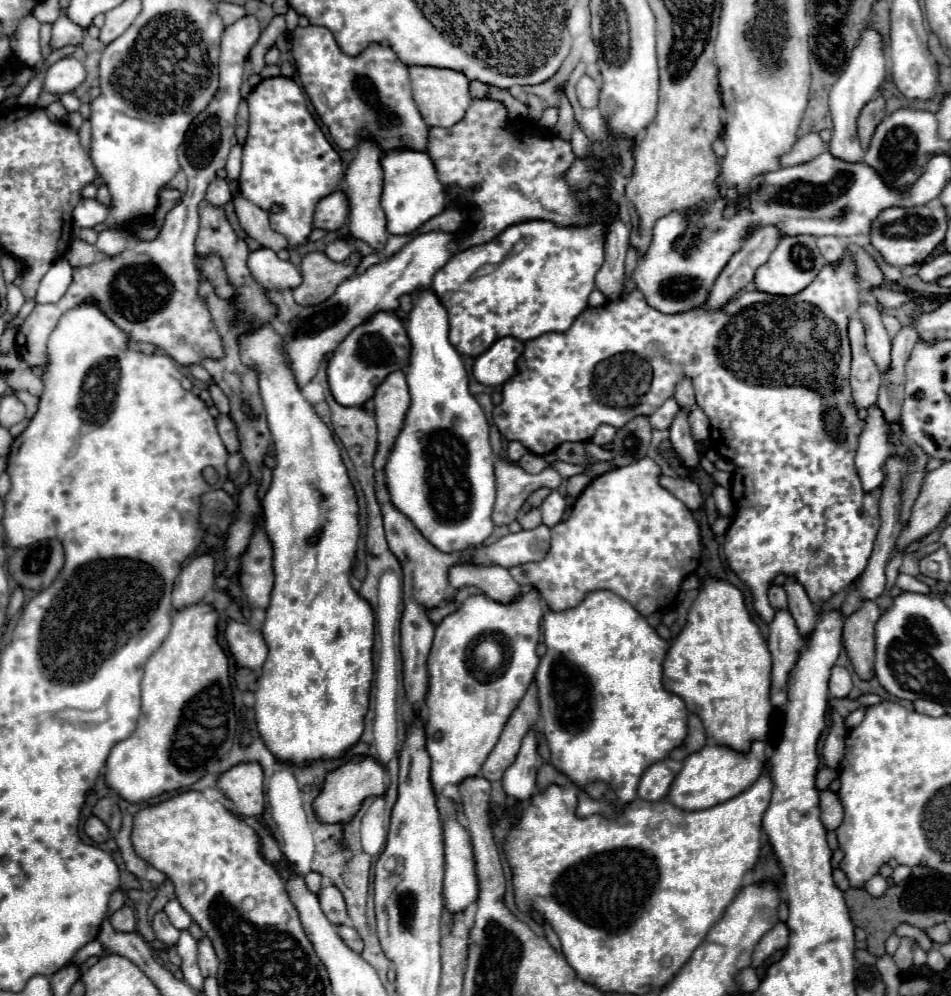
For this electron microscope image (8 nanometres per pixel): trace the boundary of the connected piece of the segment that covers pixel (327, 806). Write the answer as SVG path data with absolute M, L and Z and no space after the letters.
M356 755L342 767L330 771L326 775L324 787L320 795L314 799L314 813L320 823L334 825L334 823L350 823L366 797L384 797L388 789L388 773L386 769L372 757L372 755Z

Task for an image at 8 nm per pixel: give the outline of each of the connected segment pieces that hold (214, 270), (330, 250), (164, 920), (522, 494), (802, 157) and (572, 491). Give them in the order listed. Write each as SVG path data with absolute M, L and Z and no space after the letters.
M198 257L198 271L200 271L206 279L212 281L212 285L214 285L214 289L216 289L216 293L218 293L220 297L228 299L228 297L234 295L232 285L226 281L224 265L222 265L222 261L220 261L218 257L206 257L206 259Z
M336 239L336 241L328 243L328 247L326 247L326 257L330 257L332 261L344 261L352 251L354 251L354 249L352 249L346 241Z
M164 911L156 913L156 917L152 921L152 929L156 933L156 939L160 939L164 945L168 945L168 947L176 945L180 931L174 925L170 925L170 921L168 921L168 917L166 917Z
M496 459L494 473L496 473L496 503L492 519L496 525L510 525L512 521L516 521L520 507L524 505L524 501L532 491L540 487L558 489L562 481L554 467L548 467L548 473L530 475L510 459Z
M806 133L804 137L800 137L794 147L780 157L782 165L800 165L800 161L810 161L812 157L816 157L816 153L820 153L820 149L824 149L824 141L820 139L818 133Z
M574 475L574 477L570 477L570 481L568 481L568 495L578 497L578 495L586 489L586 485L588 485L590 481L592 481L592 479L590 479L588 475Z

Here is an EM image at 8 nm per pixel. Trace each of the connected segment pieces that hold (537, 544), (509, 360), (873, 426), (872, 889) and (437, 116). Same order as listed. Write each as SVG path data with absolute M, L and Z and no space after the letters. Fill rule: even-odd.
M538 525L530 531L508 533L500 541L478 549L478 563L498 563L502 567L512 567L528 561L540 561L550 549L550 529Z
M516 337L498 339L486 353L474 361L474 377L482 385L504 385L518 373L518 359L524 353L524 343Z
M878 405L868 407L868 417L864 419L864 429L860 433L860 443L858 443L858 451L856 451L856 471L860 475L862 487L866 493L874 491L874 489L882 489L886 483L886 461L890 457L896 457L900 461L904 461L906 465L912 461L912 449L900 441L902 439L902 425L898 421L888 421L884 417L884 411ZM890 435L894 435L898 441L890 441Z
M877 874L864 883L864 889L866 889L872 897L880 897L880 893L884 893L884 889L888 889L888 881Z
M410 67L410 81L412 81L414 101L428 127L452 127L454 123L458 123L464 117L464 113L472 101L472 95L468 91L468 85L470 85L468 77L464 73L458 73L452 69Z

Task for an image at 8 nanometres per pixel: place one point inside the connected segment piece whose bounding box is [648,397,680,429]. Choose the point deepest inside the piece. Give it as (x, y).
(661, 418)

